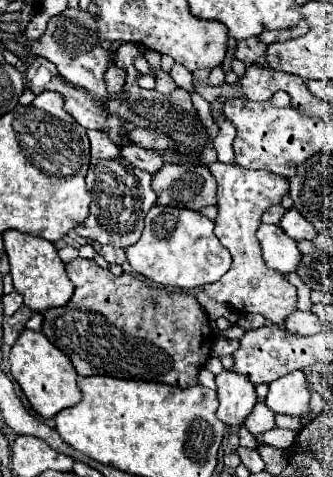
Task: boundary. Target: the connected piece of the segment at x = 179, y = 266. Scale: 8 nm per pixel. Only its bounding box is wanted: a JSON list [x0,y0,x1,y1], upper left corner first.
[126,205,230,289]

